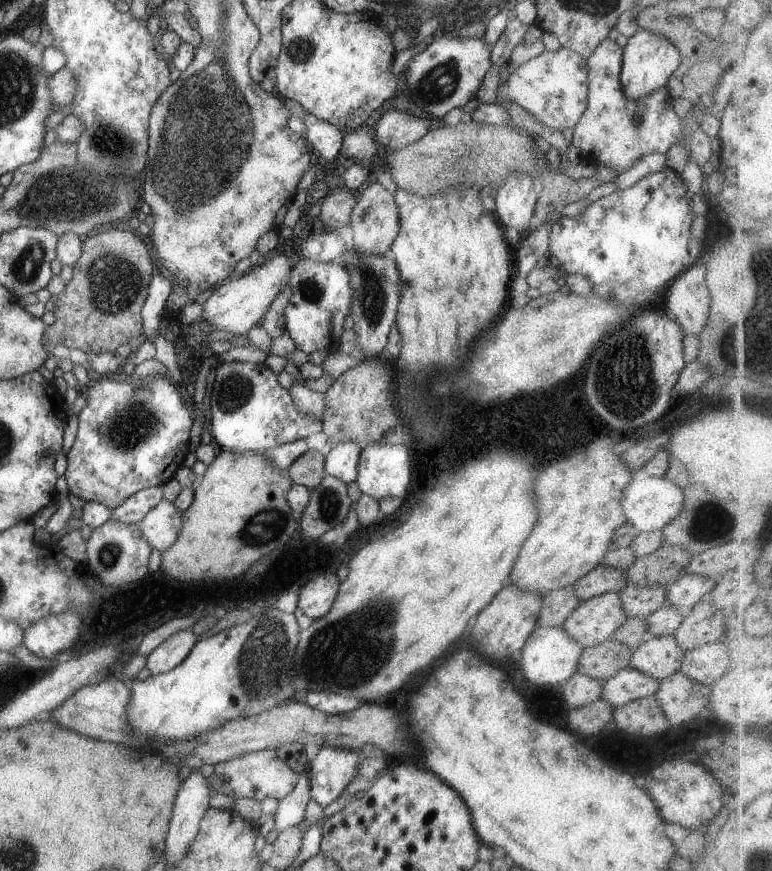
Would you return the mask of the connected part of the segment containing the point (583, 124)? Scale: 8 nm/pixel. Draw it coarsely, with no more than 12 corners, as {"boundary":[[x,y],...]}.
{"boundary":[[623,49],[585,60],[587,107],[571,142],[618,175],[683,142],[667,88],[624,96]]}

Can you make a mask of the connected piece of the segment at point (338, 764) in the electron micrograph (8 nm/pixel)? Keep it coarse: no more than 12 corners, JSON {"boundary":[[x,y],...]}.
{"boundary":[[325,746],[308,766],[326,807],[359,776],[360,751]]}

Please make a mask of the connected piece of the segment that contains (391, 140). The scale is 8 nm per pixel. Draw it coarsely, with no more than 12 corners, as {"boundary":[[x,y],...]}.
{"boundary":[[396,110],[374,126],[383,150],[400,150],[431,127],[430,122]]}

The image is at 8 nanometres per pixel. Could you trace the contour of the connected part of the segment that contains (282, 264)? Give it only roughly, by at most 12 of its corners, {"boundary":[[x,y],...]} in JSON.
{"boundary":[[297,256],[230,276],[202,321],[233,336],[260,324],[289,286]]}

